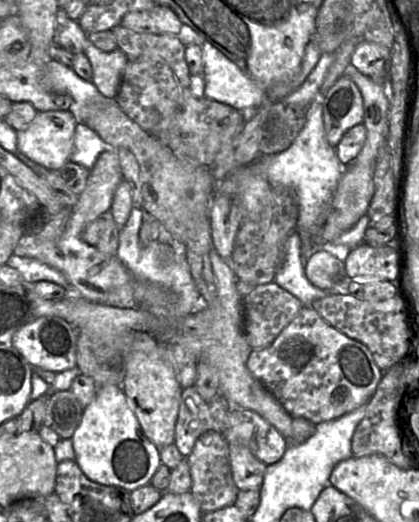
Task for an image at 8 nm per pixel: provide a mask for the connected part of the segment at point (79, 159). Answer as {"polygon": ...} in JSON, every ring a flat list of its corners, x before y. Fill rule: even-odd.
{"polygon":[[81,121,76,122,71,162,90,170,105,149,106,144,94,130]]}

